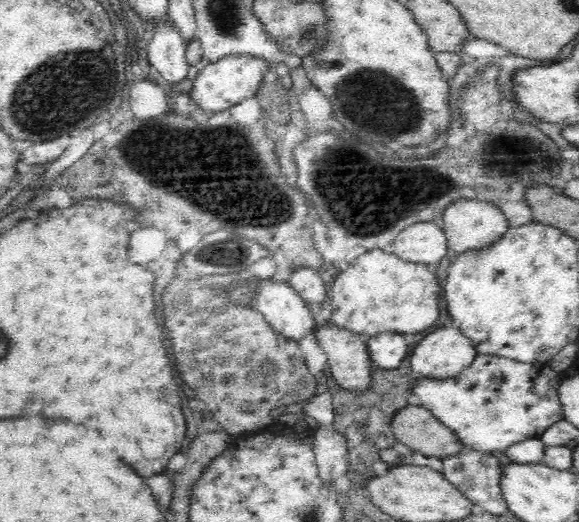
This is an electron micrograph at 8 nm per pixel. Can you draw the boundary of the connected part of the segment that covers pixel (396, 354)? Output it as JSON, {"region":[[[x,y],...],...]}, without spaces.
{"region":[[[382,333],[369,338],[367,347],[379,369],[398,368],[408,352],[408,343],[399,333]]]}

